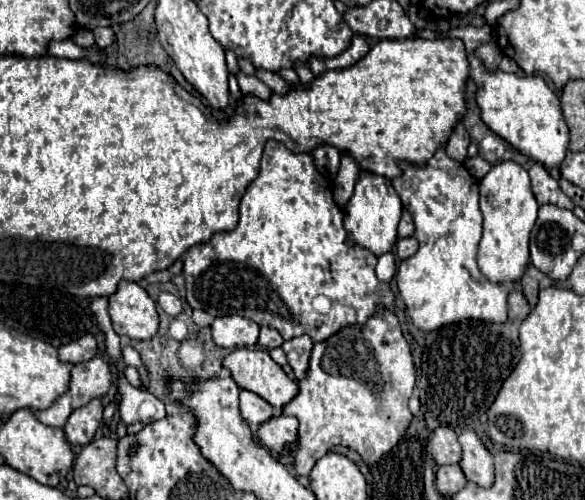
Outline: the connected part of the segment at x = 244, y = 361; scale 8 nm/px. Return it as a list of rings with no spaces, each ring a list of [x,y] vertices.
[[[234,349],[230,355],[226,355],[224,359],[224,367],[230,371],[230,377],[238,383],[240,389],[246,389],[246,391],[252,391],[256,395],[260,395],[264,401],[268,401],[276,413],[282,411],[282,407],[286,403],[290,403],[294,399],[294,395],[298,393],[298,387],[296,387],[296,381],[292,377],[288,377],[282,367],[278,367],[268,351],[264,349]]]

